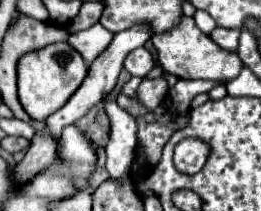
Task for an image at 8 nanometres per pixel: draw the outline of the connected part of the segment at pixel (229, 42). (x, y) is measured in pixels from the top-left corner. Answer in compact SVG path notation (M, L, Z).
M217 26L209 36L211 36L211 40L216 44L219 44L221 48L237 52L239 30L229 30L229 28L219 28L219 26Z

